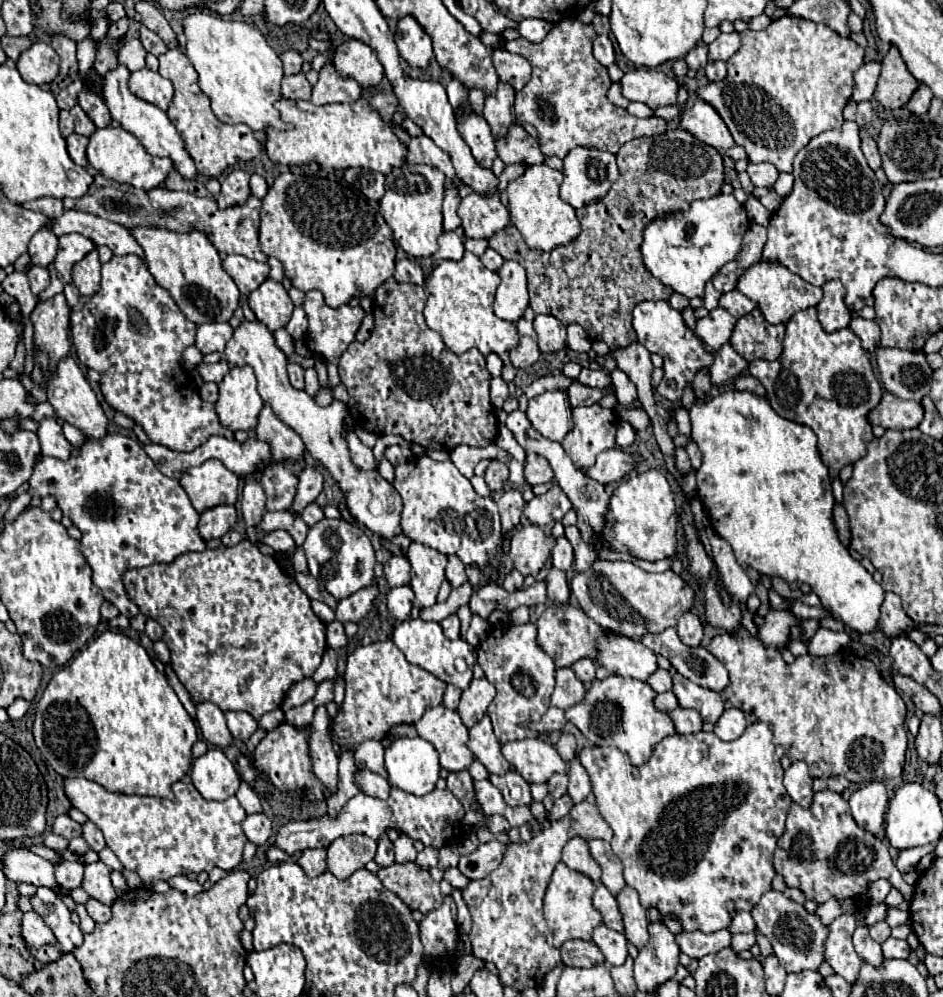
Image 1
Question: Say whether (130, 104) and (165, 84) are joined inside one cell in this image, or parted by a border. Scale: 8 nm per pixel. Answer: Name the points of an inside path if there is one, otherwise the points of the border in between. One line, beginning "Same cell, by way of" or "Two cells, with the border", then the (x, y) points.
Two cells, with the border (132, 72), (128, 80), (131, 93), (137, 95), (139, 99), (144, 99), (167, 112)

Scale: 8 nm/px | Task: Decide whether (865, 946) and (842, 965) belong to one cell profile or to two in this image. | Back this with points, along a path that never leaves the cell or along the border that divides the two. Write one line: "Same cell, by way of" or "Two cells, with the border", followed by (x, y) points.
Two cells, with the border (860, 923), (855, 929), (852, 944), (854, 944), (855, 951), (859, 957), (862, 957), (862, 960)

